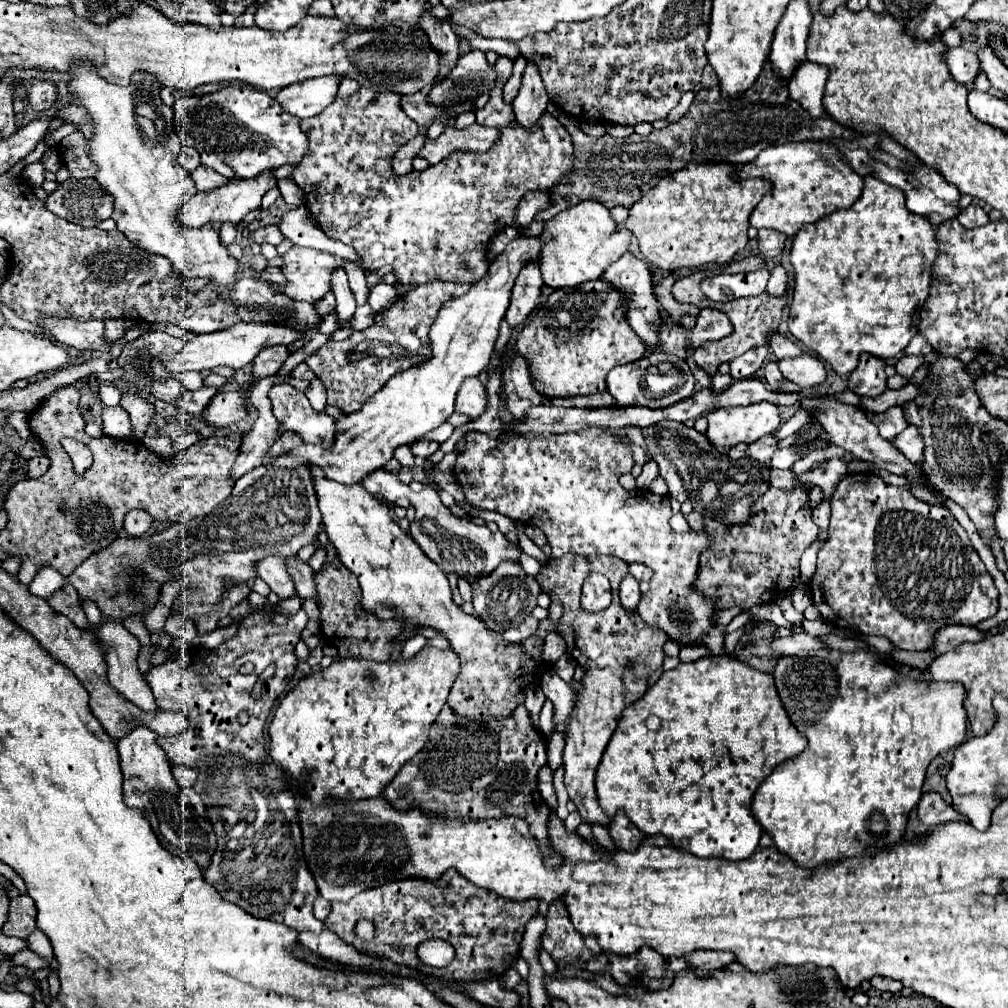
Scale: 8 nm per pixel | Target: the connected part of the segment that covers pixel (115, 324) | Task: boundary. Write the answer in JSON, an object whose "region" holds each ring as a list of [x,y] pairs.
{"region":[[[105,320],[105,332],[103,332],[103,338],[107,342],[115,342],[123,336],[123,320]]]}

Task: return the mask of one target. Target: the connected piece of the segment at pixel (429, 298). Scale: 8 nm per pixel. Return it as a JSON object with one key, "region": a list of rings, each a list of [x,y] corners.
{"region":[[[433,280],[409,290],[405,296],[397,298],[393,306],[375,314],[373,326],[361,332],[353,332],[343,342],[323,344],[311,358],[307,358],[309,368],[317,374],[327,390],[327,404],[339,408],[341,412],[357,412],[373,392],[379,392],[385,382],[401,370],[407,370],[429,356],[429,326],[435,320],[437,310],[445,300],[461,296],[469,286]]]}

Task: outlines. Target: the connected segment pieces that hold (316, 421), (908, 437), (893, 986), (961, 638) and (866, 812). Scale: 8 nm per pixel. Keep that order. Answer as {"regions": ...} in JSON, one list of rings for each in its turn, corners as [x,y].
{"regions":[[[[287,382],[275,384],[269,390],[269,400],[273,404],[273,414],[283,422],[285,430],[301,434],[307,444],[321,444],[323,448],[333,448],[335,428],[333,420],[325,412],[315,412],[305,394],[297,392]]],[[[911,424],[897,436],[895,448],[901,450],[907,460],[913,460],[913,464],[921,464],[921,452],[925,450],[925,442],[921,440],[921,432],[917,432],[917,426]]],[[[873,976],[871,978],[871,986],[879,992],[899,992],[903,988],[901,982],[891,980],[891,978],[883,978],[883,976]]],[[[945,626],[945,628],[941,628],[941,632],[937,632],[937,642],[935,642],[933,650],[937,654],[943,654],[963,642],[983,640],[985,634],[989,634],[989,632],[979,630],[975,626]]],[[[817,650],[817,652],[811,652],[811,658],[781,656],[781,658],[777,658],[777,664],[773,668],[773,678],[775,678],[779,698],[781,698],[791,722],[809,740],[807,750],[803,750],[799,756],[793,756],[793,758],[781,762],[771,772],[771,776],[765,778],[761,788],[757,788],[753,804],[751,804],[753,816],[763,826],[763,830],[771,834],[771,838],[775,840],[775,846],[781,852],[789,854],[797,864],[801,864],[805,868],[815,868],[817,864],[823,864],[823,862],[837,862],[837,860],[851,858],[851,856],[863,856],[863,854],[867,854],[867,848],[877,850],[877,848],[889,846],[893,842],[899,842],[903,832],[905,832],[907,816],[917,806],[917,802],[921,798],[921,786],[923,786],[925,770],[927,770],[929,762],[939,752],[955,748],[955,746],[965,742],[965,734],[967,734],[967,712],[963,706],[965,704],[965,686],[957,684],[957,682],[911,680],[911,678],[903,676],[895,666],[887,664],[877,652],[871,652],[871,650],[857,650],[851,654],[841,654],[835,650]]]]}

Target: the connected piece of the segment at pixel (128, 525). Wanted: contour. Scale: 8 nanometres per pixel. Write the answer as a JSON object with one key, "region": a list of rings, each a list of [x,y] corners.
{"region":[[[129,510],[125,514],[123,526],[125,526],[127,534],[139,538],[141,534],[145,534],[151,528],[151,522],[153,522],[153,518],[147,512],[143,512],[143,510]]]}

